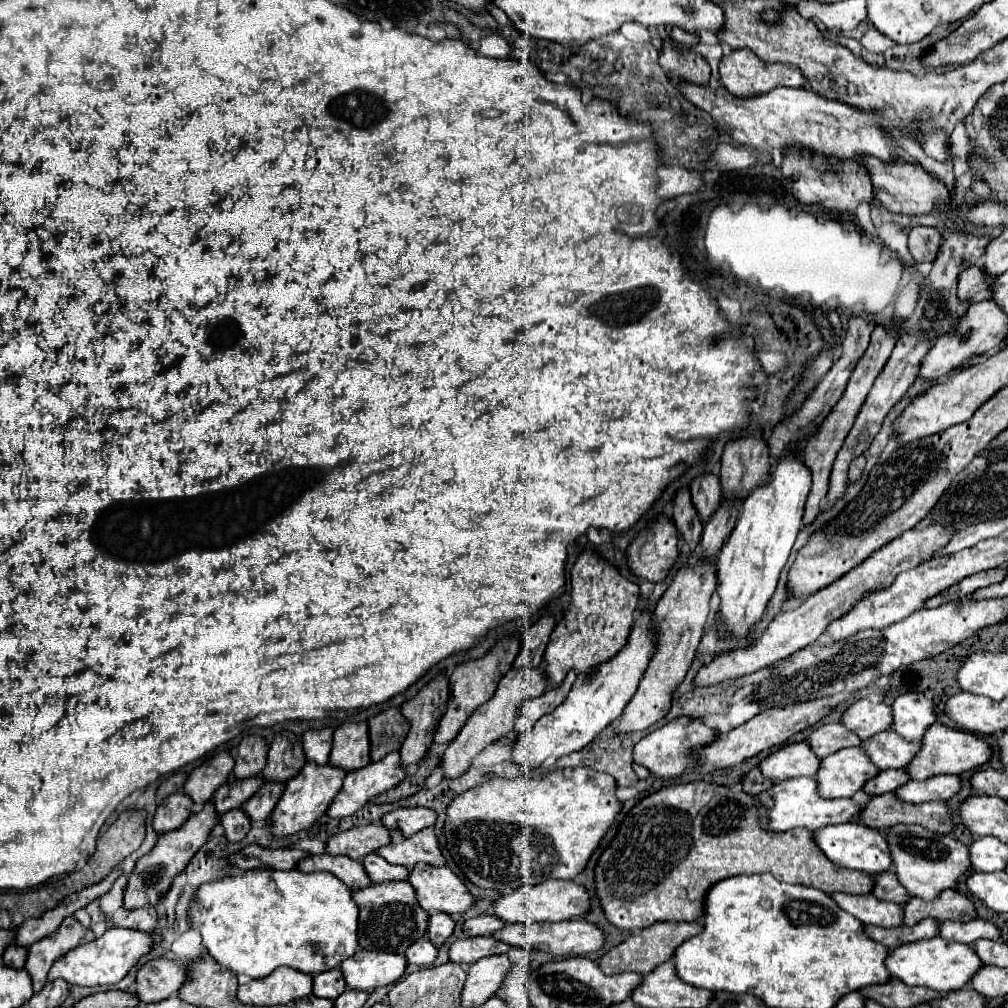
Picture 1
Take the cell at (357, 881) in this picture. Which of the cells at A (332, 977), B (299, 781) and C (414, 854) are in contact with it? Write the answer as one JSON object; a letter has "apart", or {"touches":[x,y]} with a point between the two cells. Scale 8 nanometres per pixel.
{"A":"apart","B":"apart","C":"apart"}

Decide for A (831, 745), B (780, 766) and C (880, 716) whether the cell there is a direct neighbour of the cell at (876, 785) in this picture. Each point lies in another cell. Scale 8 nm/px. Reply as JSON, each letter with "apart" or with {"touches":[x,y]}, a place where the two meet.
{"A":"apart","B":"apart","C":"apart"}

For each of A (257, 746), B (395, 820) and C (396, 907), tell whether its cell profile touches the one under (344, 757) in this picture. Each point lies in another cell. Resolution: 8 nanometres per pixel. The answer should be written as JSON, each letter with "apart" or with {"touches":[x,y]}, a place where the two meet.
{"A":"apart","B":"apart","C":"apart"}

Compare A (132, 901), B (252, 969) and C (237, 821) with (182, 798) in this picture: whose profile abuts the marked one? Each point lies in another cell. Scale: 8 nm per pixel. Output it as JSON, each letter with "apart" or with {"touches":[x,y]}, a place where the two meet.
{"A":{"touches":[178,827]},"B":"apart","C":"apart"}

